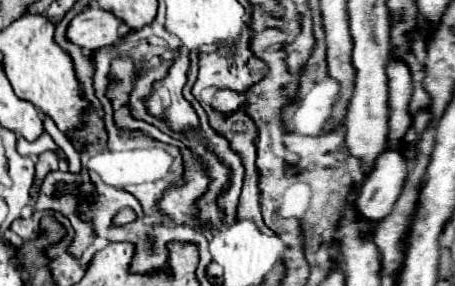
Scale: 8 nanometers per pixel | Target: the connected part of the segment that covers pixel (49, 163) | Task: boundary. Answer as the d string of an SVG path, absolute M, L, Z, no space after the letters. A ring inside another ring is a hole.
M46 151L46 153L42 153L42 155L38 157L34 183L32 183L32 187L30 187L30 197L32 197L32 199L38 199L42 181L46 179L46 175L48 175L50 171L56 171L56 169L58 169L58 157L56 157L52 151Z

